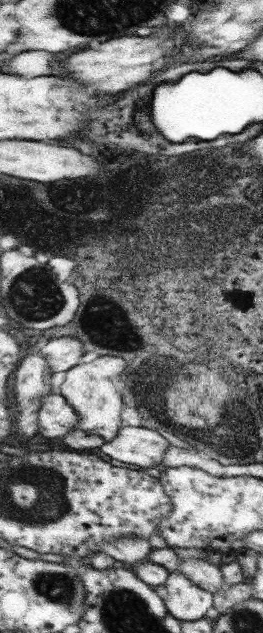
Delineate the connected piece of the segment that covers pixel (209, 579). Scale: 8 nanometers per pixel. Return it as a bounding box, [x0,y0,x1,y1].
[177,559,226,594]

